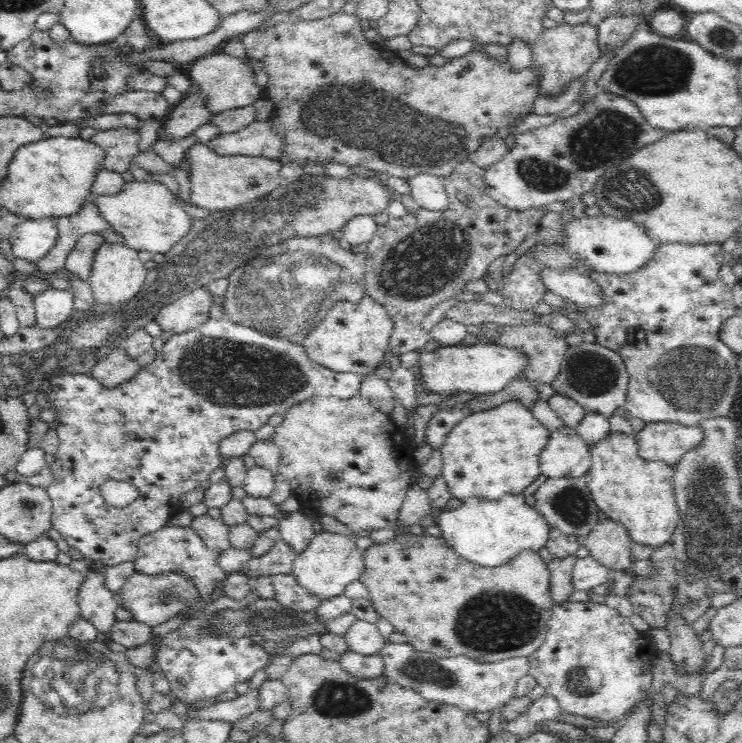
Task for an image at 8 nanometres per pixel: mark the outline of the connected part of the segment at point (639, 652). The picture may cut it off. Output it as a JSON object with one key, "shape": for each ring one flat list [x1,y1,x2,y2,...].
{"shape":[[566,601,560,605,556,605,552,609,552,616,548,621,548,630,545,636,545,641,538,650,535,650,528,657,530,661,530,672,536,680,537,684,541,684,545,688,545,692,556,697,560,708,563,713,578,714,578,716,585,716,586,718,593,718,594,720,606,720,609,722,615,722,616,720,622,720,633,708,640,702,646,690,650,689,650,685,653,681,652,664,653,658,660,654,660,650,656,647,654,639,648,632,638,631,634,628,632,621,629,618,620,616,620,613,610,606,606,606,604,603,594,603,592,601,586,602,573,602]]}

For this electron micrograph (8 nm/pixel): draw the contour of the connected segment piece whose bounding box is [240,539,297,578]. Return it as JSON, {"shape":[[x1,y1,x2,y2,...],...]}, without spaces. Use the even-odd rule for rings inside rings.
{"shape":[[280,539,266,554,249,559,240,572,251,578,262,575,290,574,296,556,297,553,294,552,294,549]]}

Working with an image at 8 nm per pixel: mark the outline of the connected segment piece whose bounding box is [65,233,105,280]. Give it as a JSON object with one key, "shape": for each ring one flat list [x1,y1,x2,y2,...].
{"shape":[[100,233,84,234,76,242,76,246,67,256,65,268,70,270,76,277,88,280,92,272,92,262,96,256,96,250,104,245,104,238]]}

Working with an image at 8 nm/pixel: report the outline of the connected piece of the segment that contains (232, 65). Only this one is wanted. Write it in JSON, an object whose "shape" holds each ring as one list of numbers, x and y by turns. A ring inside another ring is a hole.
{"shape":[[219,51,196,60,190,66,190,78,196,87,204,93,205,107,214,115,224,110,234,110,253,105,262,98,261,91,256,86,255,76,244,60,236,59]]}

